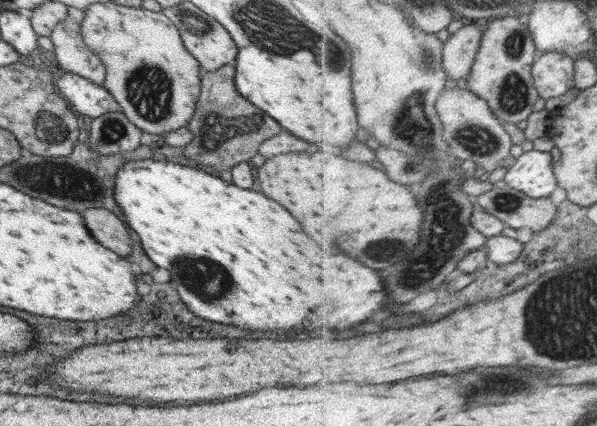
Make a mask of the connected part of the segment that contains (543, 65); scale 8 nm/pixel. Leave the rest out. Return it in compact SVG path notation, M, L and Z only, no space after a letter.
M564 52L541 54L535 62L534 75L540 95L546 100L566 95L578 87L577 60Z

